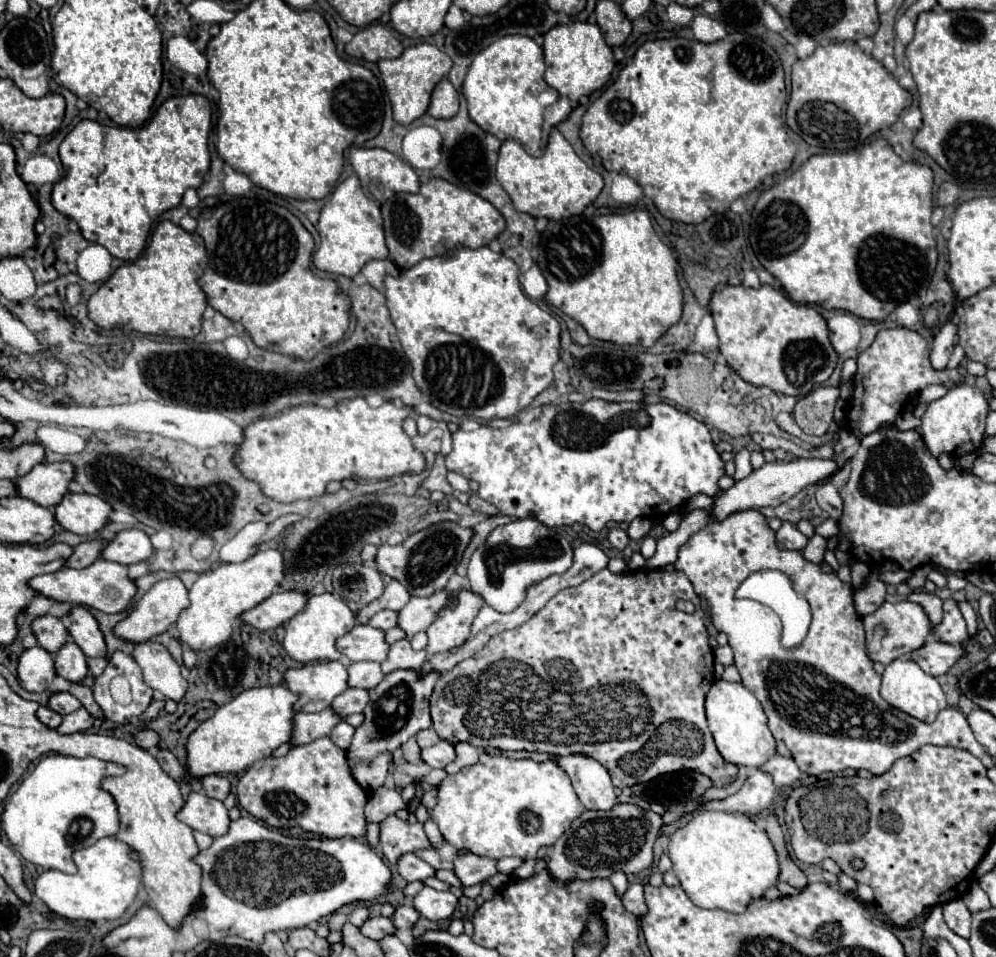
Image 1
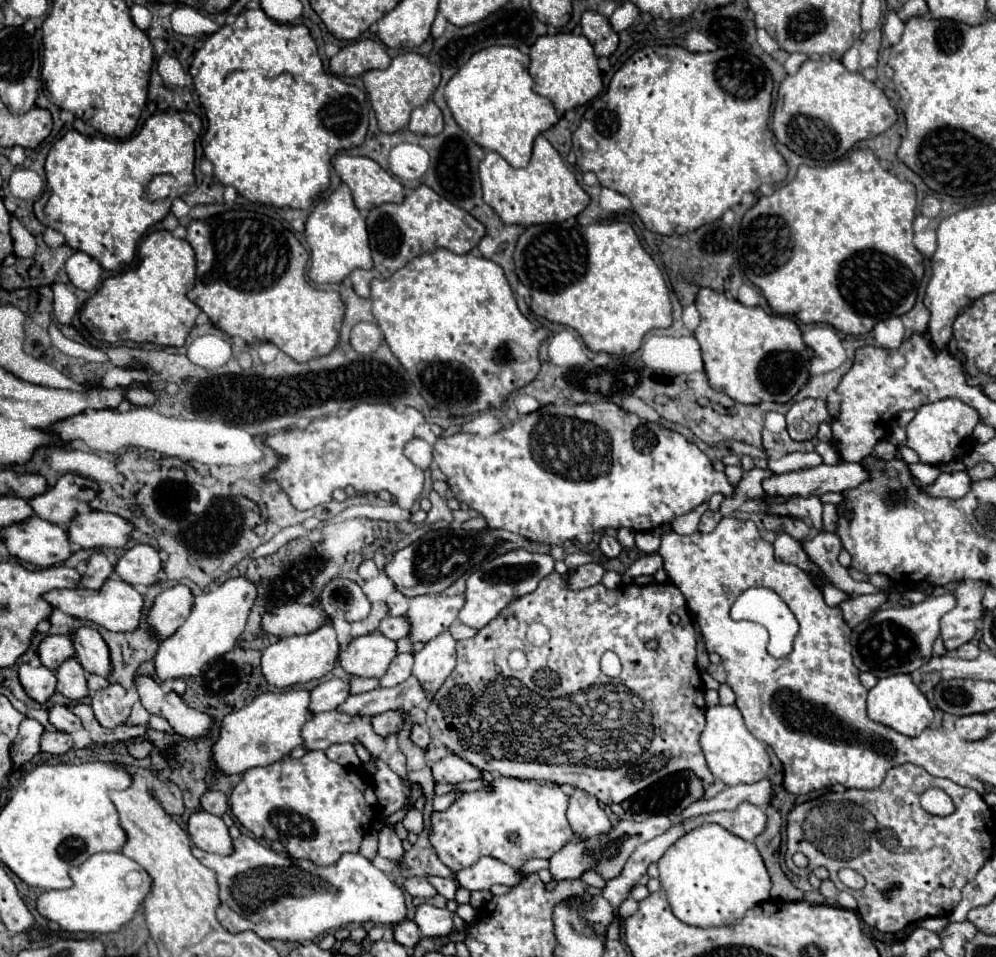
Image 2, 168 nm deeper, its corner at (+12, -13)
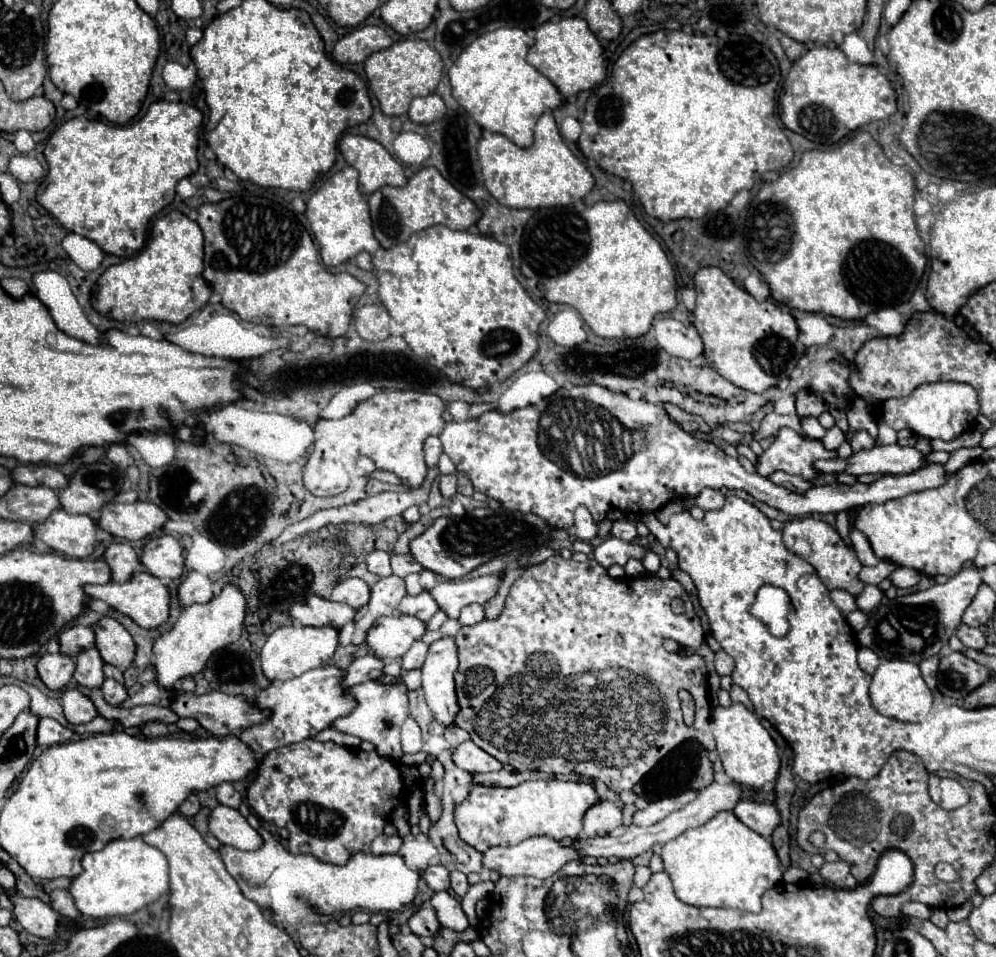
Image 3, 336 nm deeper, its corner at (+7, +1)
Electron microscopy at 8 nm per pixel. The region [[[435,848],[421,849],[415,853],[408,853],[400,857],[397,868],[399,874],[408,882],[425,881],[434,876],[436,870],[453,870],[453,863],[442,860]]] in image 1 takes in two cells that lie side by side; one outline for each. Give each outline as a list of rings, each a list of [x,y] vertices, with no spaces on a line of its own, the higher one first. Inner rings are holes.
[[[435,848],[421,849],[415,852],[416,856],[426,863],[429,863],[430,866],[434,867],[434,869],[446,869],[453,870],[453,863],[447,860],[442,860],[440,858],[441,855],[438,854],[439,851]]]
[[[408,853],[400,857],[396,864],[399,874],[408,882],[425,881],[428,877],[434,876],[436,869],[426,861],[418,858],[415,853]]]

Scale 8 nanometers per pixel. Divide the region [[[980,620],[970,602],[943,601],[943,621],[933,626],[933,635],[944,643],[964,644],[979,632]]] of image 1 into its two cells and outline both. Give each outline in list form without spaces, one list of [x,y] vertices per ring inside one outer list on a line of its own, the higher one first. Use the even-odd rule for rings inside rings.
[[[955,599],[943,601],[943,621],[933,626],[933,635],[944,643],[964,644],[966,640],[970,639],[966,627],[958,601]]]
[[[962,601],[958,602],[958,605],[966,621],[966,631],[968,632],[969,638],[975,638],[975,635],[979,632],[978,624],[980,624],[980,620],[978,614],[972,608],[970,602]]]

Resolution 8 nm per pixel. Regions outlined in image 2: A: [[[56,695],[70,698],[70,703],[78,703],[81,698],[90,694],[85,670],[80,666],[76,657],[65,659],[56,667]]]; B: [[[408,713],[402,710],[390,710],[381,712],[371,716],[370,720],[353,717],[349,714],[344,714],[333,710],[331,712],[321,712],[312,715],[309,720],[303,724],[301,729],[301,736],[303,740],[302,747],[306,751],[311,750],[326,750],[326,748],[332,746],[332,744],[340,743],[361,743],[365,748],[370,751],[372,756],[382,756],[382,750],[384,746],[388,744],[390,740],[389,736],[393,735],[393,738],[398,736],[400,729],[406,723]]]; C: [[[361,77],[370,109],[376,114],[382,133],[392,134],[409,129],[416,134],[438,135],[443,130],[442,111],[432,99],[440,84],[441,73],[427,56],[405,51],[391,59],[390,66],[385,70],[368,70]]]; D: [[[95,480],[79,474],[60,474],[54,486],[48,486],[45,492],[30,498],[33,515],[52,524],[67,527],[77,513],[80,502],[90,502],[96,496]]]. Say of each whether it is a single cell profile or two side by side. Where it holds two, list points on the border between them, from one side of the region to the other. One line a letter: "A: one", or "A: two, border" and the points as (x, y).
A: one
B: two, border (370, 720), (372, 729), (387, 740)
C: two, border (431, 99), (428, 99), (422, 105), (418, 105), (410, 113), (407, 128)
D: one

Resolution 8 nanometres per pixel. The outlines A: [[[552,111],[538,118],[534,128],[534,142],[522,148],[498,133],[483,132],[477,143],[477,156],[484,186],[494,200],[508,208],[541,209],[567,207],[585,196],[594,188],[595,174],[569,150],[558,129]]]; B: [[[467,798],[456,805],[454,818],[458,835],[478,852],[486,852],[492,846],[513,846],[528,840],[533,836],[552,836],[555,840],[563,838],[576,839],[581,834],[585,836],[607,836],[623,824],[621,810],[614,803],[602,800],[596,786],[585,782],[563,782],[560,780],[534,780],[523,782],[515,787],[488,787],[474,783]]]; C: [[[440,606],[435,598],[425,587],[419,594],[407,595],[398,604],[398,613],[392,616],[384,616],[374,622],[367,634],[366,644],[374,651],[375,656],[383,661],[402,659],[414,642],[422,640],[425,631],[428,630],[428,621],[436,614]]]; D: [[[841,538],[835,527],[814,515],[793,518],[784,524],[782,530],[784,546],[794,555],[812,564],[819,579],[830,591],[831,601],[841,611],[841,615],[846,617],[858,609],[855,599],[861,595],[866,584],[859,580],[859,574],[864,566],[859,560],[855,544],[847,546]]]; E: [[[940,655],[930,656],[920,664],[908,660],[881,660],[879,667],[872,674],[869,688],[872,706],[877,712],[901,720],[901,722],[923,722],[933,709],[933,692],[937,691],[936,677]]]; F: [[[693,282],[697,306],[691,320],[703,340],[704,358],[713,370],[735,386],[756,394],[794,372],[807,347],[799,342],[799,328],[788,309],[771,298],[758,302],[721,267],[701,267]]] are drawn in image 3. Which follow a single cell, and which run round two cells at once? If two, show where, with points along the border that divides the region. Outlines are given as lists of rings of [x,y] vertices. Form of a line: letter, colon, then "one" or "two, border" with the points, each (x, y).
A: one
B: two, border (601, 800), (584, 814), (582, 819), (583, 829)
C: two, border (397, 614), (407, 613), (427, 622)
D: two, border (830, 591), (832, 589), (843, 589), (854, 599)
E: two, border (918, 664), (922, 679), (933, 691)
F: one

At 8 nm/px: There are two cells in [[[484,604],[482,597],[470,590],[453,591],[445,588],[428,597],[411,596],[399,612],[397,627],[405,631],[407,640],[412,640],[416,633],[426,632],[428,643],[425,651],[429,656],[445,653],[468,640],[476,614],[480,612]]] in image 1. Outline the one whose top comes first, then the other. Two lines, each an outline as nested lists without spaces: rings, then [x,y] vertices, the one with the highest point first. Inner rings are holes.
[[[445,588],[428,597],[411,596],[399,612],[397,627],[405,631],[407,640],[412,640],[416,633],[427,631],[444,608],[455,606],[458,594],[457,590]]]
[[[460,590],[457,604],[444,608],[425,631],[428,637],[425,649],[427,654],[431,656],[445,653],[464,644],[468,640],[476,614],[484,604],[484,600],[477,593]]]

